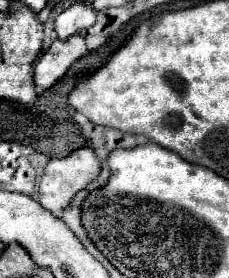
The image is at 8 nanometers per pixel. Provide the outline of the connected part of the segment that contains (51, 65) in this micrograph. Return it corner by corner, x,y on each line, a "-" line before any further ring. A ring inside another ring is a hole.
74,34
68,40
54,40
52,46
40,54
40,58
34,62
34,82
38,88
50,88
56,80
60,80
70,64
78,60
82,54
86,54
86,42
80,34

